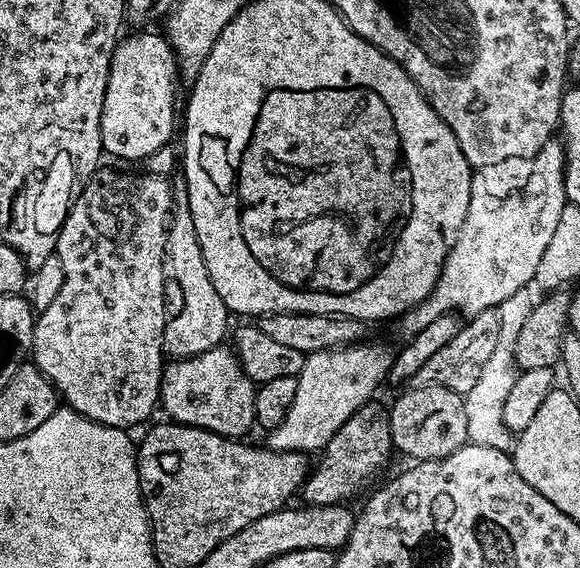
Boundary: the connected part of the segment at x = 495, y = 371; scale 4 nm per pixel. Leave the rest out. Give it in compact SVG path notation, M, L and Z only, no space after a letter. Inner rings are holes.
M529 287L515 291L497 309L499 314L498 343L494 346L490 361L483 366L482 373L479 374L473 389L463 395L469 443L509 451L514 442L513 433L502 422L502 409L518 375L513 352L519 331L522 330L523 323L530 316L530 310L535 304L534 295L532 296L531 292L533 291Z

